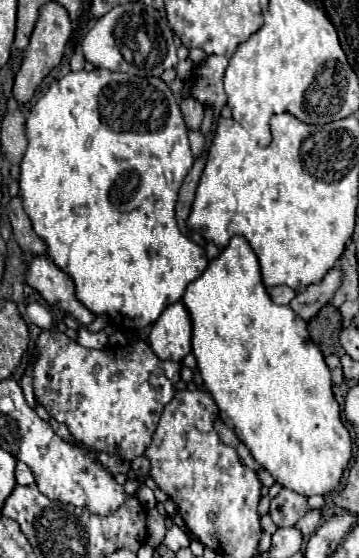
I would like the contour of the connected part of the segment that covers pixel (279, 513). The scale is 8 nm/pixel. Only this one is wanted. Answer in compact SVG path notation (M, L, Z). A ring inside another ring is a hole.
M282 489L278 493L278 497L274 497L270 503L270 517L274 519L274 523L278 527L296 525L296 521L300 517L304 517L306 511L308 511L306 497L296 491L290 491L290 489Z

